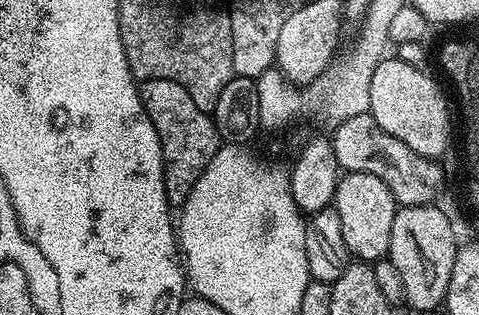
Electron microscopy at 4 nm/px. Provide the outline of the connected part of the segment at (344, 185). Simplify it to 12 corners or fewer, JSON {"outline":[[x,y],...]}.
{"outline":[[345,173],[332,205],[346,251],[389,253],[399,205],[376,174]]}

